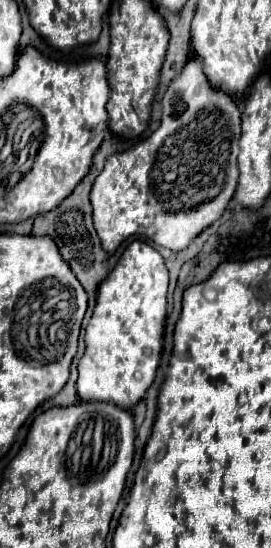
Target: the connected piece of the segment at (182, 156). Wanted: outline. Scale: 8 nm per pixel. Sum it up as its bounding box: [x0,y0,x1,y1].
[90,57,240,253]

